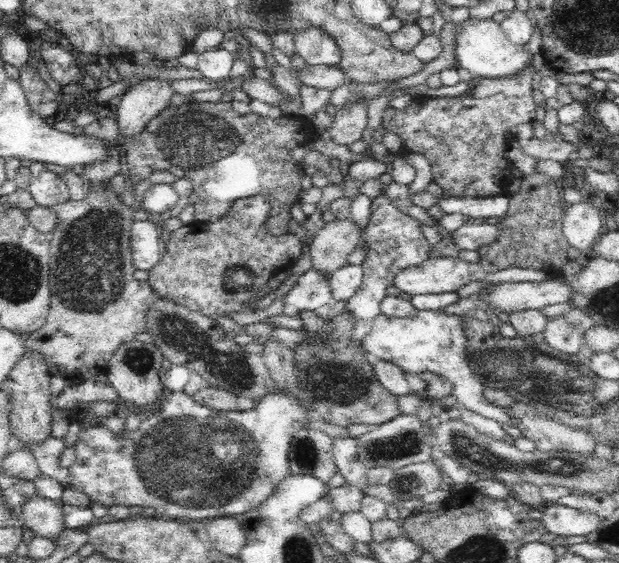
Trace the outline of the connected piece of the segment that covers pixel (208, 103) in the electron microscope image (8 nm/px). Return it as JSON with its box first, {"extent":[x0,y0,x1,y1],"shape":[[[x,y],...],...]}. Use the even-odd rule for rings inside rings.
{"extent":[118,88,318,236],"shape":[[[222,88],[197,91],[191,95],[189,102],[180,106],[166,106],[160,110],[137,136],[120,139],[118,145],[122,150],[122,160],[128,167],[132,183],[137,188],[154,171],[170,171],[175,177],[183,177],[192,183],[196,195],[200,195],[200,201],[195,205],[196,220],[208,223],[226,217],[236,200],[261,194],[272,206],[266,230],[278,236],[289,233],[288,223],[293,220],[292,209],[301,205],[300,192],[304,191],[302,181],[305,176],[300,171],[300,164],[292,161],[290,152],[299,145],[312,145],[318,135],[317,127],[302,115],[281,115],[274,119],[262,117],[256,112],[238,114],[231,102],[220,100],[222,95]],[[208,199],[214,201],[212,207],[206,207]]]}

